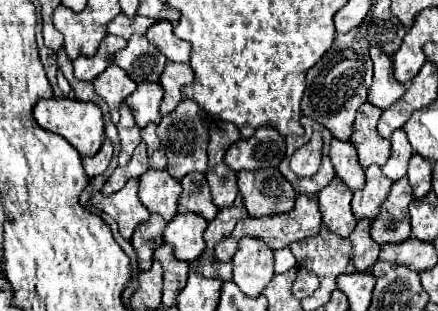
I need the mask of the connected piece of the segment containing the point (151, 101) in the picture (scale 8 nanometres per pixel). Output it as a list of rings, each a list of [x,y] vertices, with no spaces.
[[[158,82],[140,84],[138,90],[126,98],[126,104],[132,110],[138,128],[144,128],[148,122],[154,124],[160,122],[160,112],[158,112],[160,102],[162,102],[162,86]]]

